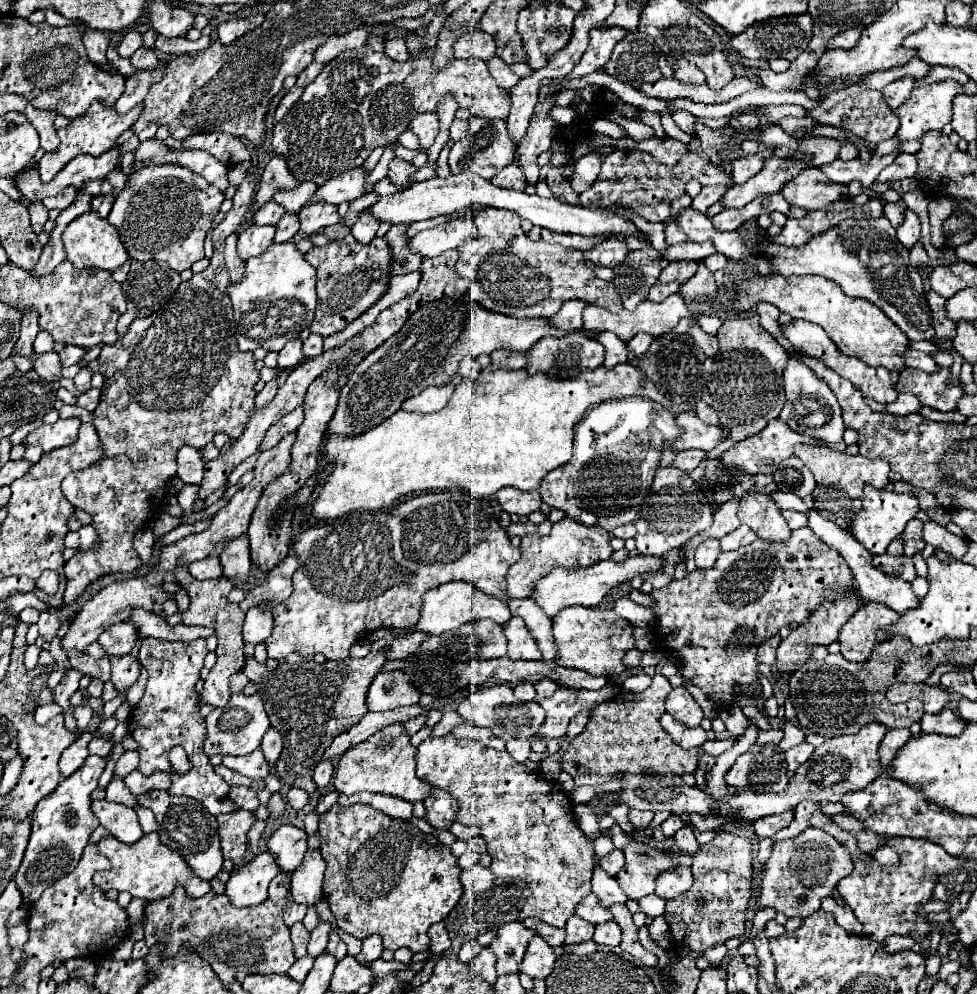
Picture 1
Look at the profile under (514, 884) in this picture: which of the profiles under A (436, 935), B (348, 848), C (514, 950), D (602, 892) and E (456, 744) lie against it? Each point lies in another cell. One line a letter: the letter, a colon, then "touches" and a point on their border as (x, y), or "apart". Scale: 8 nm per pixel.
A: touches (447, 932)
B: touches (459, 898)
C: touches (498, 931)
D: apart
E: touches (521, 879)

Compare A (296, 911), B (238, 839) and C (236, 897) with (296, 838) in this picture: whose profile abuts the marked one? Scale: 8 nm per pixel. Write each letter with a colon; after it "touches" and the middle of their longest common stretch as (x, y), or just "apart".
A: apart
B: apart
C: touches (273, 858)

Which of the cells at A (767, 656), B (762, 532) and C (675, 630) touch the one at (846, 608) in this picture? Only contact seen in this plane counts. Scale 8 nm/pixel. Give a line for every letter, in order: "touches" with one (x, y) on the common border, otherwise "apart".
A: touches (775, 657)
B: apart
C: touches (826, 602)

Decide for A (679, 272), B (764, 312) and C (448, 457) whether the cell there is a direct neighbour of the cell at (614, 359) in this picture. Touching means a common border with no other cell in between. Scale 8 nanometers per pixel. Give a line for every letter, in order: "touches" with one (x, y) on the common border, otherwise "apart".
A: apart
B: apart
C: touches (616, 365)

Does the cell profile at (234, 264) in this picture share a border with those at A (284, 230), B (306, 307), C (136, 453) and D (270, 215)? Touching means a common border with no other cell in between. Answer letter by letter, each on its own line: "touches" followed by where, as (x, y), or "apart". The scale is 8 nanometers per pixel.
A: apart
B: touches (243, 274)
C: touches (224, 257)
D: apart

